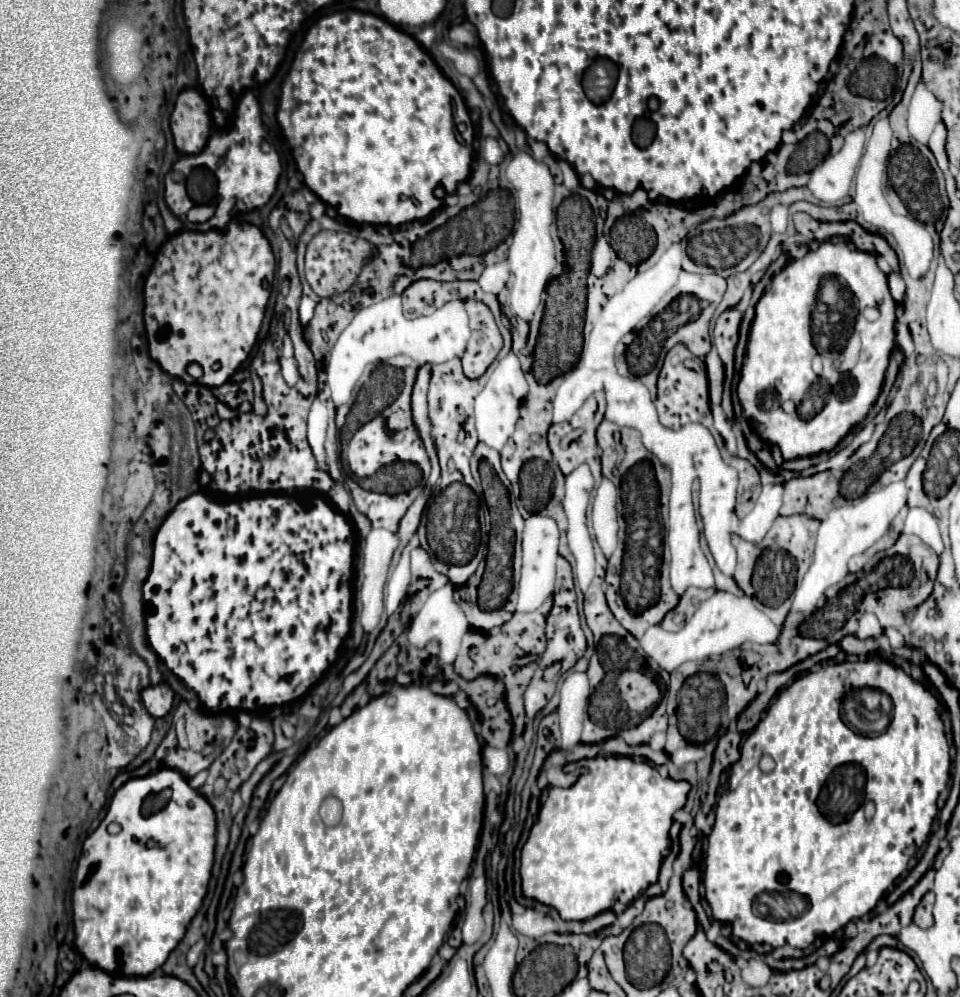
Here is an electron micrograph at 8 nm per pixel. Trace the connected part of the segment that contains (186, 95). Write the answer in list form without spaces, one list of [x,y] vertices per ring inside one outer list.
[[[188,88],[180,92],[170,116],[170,128],[180,154],[202,152],[212,132],[212,116],[200,90]]]

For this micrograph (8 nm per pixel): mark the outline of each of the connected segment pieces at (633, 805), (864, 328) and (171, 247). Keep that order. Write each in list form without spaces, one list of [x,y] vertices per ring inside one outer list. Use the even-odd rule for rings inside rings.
[[[602,756],[584,758],[584,760],[578,760],[578,762],[566,764],[564,770],[572,772],[576,768],[580,768],[580,770],[584,768],[584,774],[580,774],[578,780],[570,788],[550,788],[548,800],[540,808],[538,822],[532,826],[528,842],[522,848],[522,864],[520,864],[520,876],[522,876],[522,892],[524,892],[524,896],[534,898],[534,900],[538,900],[538,902],[542,902],[546,906],[556,908],[564,920],[588,920],[588,918],[594,918],[600,912],[610,910],[616,904],[616,900],[628,904],[642,890],[646,890],[650,884],[654,884],[658,880],[658,870],[660,870],[660,864],[662,864],[662,858],[664,858],[664,850],[670,846],[668,832],[670,832],[674,814],[684,808],[688,792],[690,792],[690,782],[686,782],[686,780],[678,782],[678,780],[672,780],[668,776],[662,776],[656,766],[652,766],[652,764],[644,762],[644,760],[628,758],[628,756],[618,756],[618,758],[616,756],[608,756],[608,758],[602,758]]]
[[[840,240],[840,242],[822,242],[816,250],[810,250],[804,258],[796,258],[796,260],[792,260],[792,262],[788,262],[784,268],[782,268],[782,272],[780,274],[776,274],[774,276],[774,280],[772,280],[772,286],[770,286],[770,292],[766,292],[762,298],[760,298],[760,302],[756,304],[756,316],[754,316],[754,322],[752,322],[752,328],[750,328],[750,338],[748,338],[748,348],[746,348],[746,358],[744,358],[744,364],[742,364],[742,370],[740,370],[740,382],[738,382],[738,388],[736,388],[736,392],[738,392],[738,398],[740,398],[740,404],[742,404],[742,408],[744,408],[744,416],[746,418],[752,418],[754,422],[756,422],[756,430],[758,430],[758,434],[766,440],[766,442],[772,442],[772,444],[776,444],[776,446],[780,446],[780,450],[782,450],[782,456],[784,456],[784,460],[794,460],[794,458],[802,458],[802,456],[814,456],[814,454],[820,454],[820,452],[824,452],[824,450],[832,450],[848,432],[850,432],[850,428],[854,426],[854,424],[858,424],[858,422],[862,422],[864,420],[864,416],[867,416],[868,410],[870,410],[870,406],[876,402],[876,398],[878,398],[878,394],[880,394],[880,388],[882,388],[882,382],[884,382],[884,372],[886,372],[886,366],[888,364],[880,364],[882,360],[880,360],[880,352],[888,352],[888,348],[894,348],[894,320],[896,320],[896,302],[894,302],[894,298],[890,296],[890,290],[888,290],[888,276],[878,268],[878,262],[876,262],[876,256],[874,254],[870,254],[870,252],[862,252],[862,250],[856,250],[854,248],[854,244],[852,242],[844,242],[844,240]],[[824,276],[835,276],[838,278],[840,283],[843,283],[845,286],[848,286],[848,290],[858,298],[858,308],[860,310],[864,310],[864,308],[868,308],[868,306],[876,306],[876,308],[880,308],[880,318],[884,316],[884,320],[876,320],[876,322],[868,322],[868,320],[864,320],[862,318],[862,314],[858,316],[858,320],[856,320],[856,330],[858,330],[858,334],[860,334],[860,340],[862,340],[862,348],[860,348],[860,360],[856,362],[856,368],[852,366],[852,362],[848,360],[848,358],[844,358],[846,354],[846,344],[850,342],[850,336],[852,336],[852,330],[846,326],[846,334],[816,334],[816,348],[818,348],[818,352],[820,354],[834,354],[836,358],[838,358],[838,366],[840,366],[840,370],[838,372],[834,372],[834,374],[838,374],[838,382],[836,384],[830,384],[828,380],[824,380],[822,376],[818,376],[818,380],[816,380],[816,374],[814,374],[814,370],[812,370],[812,358],[814,358],[814,344],[812,344],[812,334],[810,334],[810,316],[812,316],[812,306],[816,303],[816,296],[818,296],[818,288],[820,288],[820,280],[824,278]],[[852,370],[852,384],[848,384],[848,388],[852,390],[852,392],[848,392],[850,394],[850,398],[848,400],[836,400],[836,408],[834,408],[834,412],[832,412],[832,416],[812,416],[812,418],[802,418],[802,416],[796,416],[796,414],[788,414],[788,412],[784,412],[782,410],[782,402],[784,400],[796,400],[796,404],[800,404],[800,406],[796,406],[796,410],[802,414],[810,414],[810,412],[814,412],[812,408],[816,408],[818,404],[822,404],[822,400],[818,400],[820,396],[818,394],[824,394],[824,390],[826,388],[830,388],[832,386],[832,390],[830,390],[830,394],[826,394],[824,396],[824,402],[830,402],[832,398],[834,398],[834,394],[838,394],[840,390],[846,390],[844,388],[844,374],[846,372],[850,372]]]
[[[230,222],[224,230],[208,230],[208,232],[192,232],[184,230],[162,246],[156,256],[156,262],[146,278],[144,286],[144,324],[150,346],[150,356],[172,376],[186,380],[186,366],[190,362],[198,362],[204,368],[204,376],[198,384],[204,386],[222,386],[238,366],[248,358],[258,330],[264,318],[264,310],[270,298],[268,284],[274,278],[276,258],[272,254],[270,242],[250,222]]]

